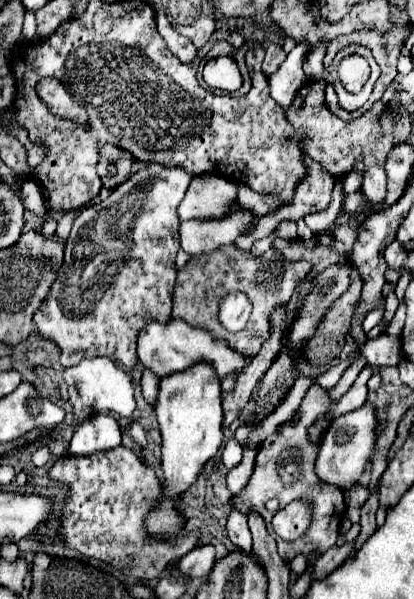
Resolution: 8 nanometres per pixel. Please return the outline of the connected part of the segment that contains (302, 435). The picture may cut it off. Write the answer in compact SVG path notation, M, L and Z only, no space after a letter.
M363 368L357 376L357 380L353 382L353 386L349 388L349 392L345 396L341 396L341 400L333 402L331 396L329 396L329 390L325 390L323 386L319 386L317 382L317 376L311 376L313 384L309 386L309 390L305 392L299 408L297 408L297 420L287 420L283 422L281 426L277 426L277 430L267 436L259 448L259 454L257 454L257 464L255 464L255 472L251 476L251 484L247 484L247 488L233 498L233 508L239 508L243 512L247 512L249 508L257 510L265 522L267 522L267 528L271 532L271 518L273 518L273 512L269 512L265 508L265 502L269 498L279 498L279 504L285 506L289 504L291 500L295 498L305 498L309 502L313 502L313 522L309 526L309 530L305 532L303 538L299 540L293 540L293 542L287 542L283 538L279 538L275 532L271 536L275 536L277 540L277 548L279 548L279 556L287 562L291 562L297 554L311 554L313 550L319 550L319 552L325 552L327 548L331 548L335 542L337 542L337 536L339 536L339 524L341 524L341 518L345 514L345 498L343 498L343 488L335 486L335 484L327 484L327 482L321 482L317 472L315 472L315 460L317 460L317 454L319 454L319 444L321 444L321 438L317 442L313 442L309 438L309 430L317 424L317 420L321 416L325 416L327 420L335 420L337 416L343 416L355 408L359 408L361 404L365 404L367 400L367 380L371 378L371 368Z

